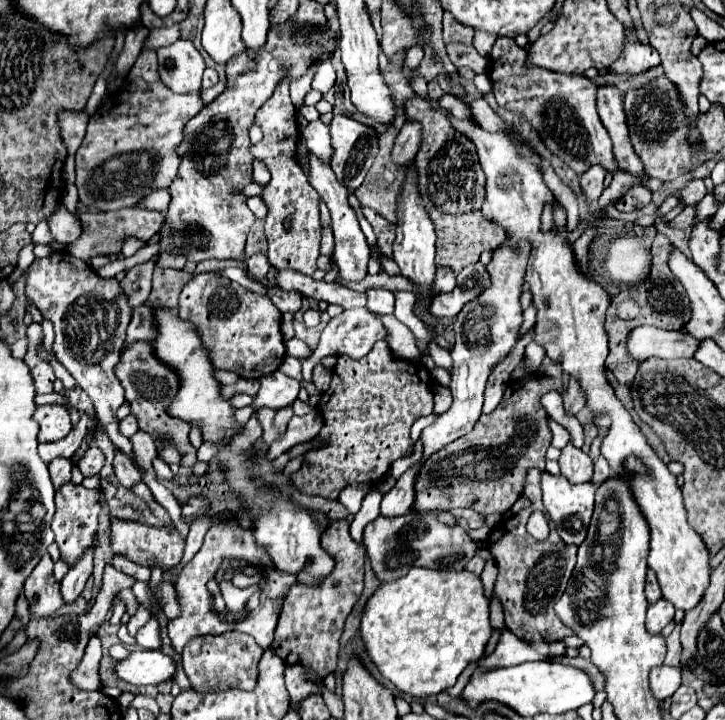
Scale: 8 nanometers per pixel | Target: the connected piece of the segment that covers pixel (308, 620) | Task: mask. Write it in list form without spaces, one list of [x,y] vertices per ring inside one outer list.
[[[347,520],[333,522],[325,532],[321,544],[335,558],[335,570],[319,586],[295,584],[289,590],[275,630],[275,640],[269,650],[275,652],[285,664],[301,662],[301,666],[309,666],[321,678],[325,678],[337,666],[339,638],[343,632],[345,618],[353,610],[363,590],[365,548],[351,538]]]

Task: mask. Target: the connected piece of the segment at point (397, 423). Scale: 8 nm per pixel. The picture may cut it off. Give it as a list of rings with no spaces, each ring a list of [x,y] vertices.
[[[379,340],[375,342],[373,350],[365,358],[359,360],[353,360],[349,356],[337,358],[331,386],[327,392],[321,394],[319,412],[323,414],[323,422],[325,422],[323,430],[319,432],[319,438],[327,438],[329,444],[325,448],[307,452],[305,454],[307,464],[303,464],[301,470],[291,476],[291,480],[305,494],[317,494],[329,500],[337,500],[339,492],[353,482],[365,482],[365,484],[381,482],[383,476],[389,472],[389,466],[411,450],[409,432],[413,422],[433,412],[431,376],[427,368],[419,362],[393,358],[387,342]]]

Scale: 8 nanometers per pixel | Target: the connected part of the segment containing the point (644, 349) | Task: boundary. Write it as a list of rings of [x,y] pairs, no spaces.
[[[639,326],[629,334],[627,350],[637,360],[647,360],[651,356],[657,358],[693,358],[701,340],[693,338],[687,330],[669,332],[657,326]]]

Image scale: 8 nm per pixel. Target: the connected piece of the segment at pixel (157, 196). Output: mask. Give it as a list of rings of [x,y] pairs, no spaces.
[[[155,190],[149,198],[145,198],[139,206],[143,208],[149,208],[149,210],[159,210],[159,212],[165,212],[167,206],[169,206],[169,192],[167,190]]]

